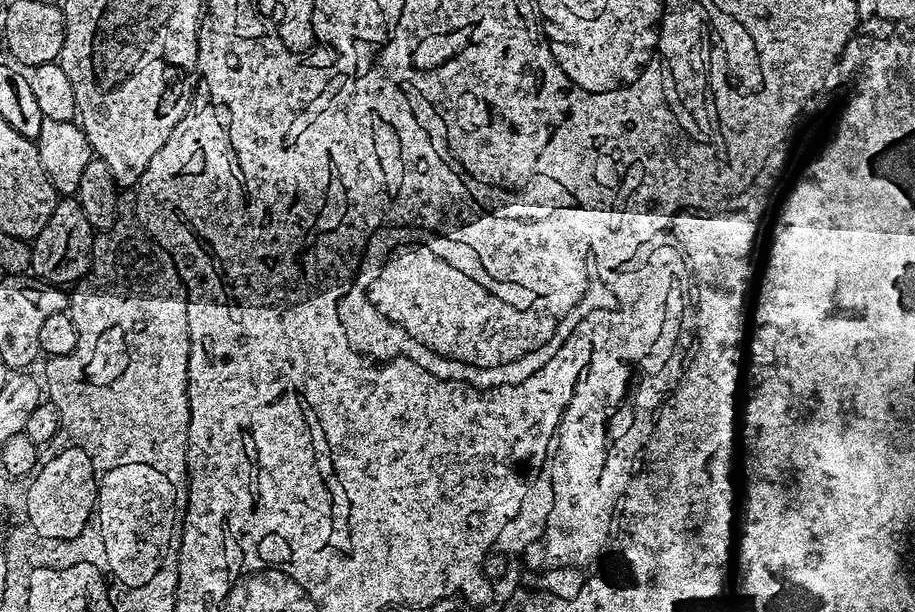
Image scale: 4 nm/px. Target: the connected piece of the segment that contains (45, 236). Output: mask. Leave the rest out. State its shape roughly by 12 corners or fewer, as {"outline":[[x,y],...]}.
{"outline":[[57,199],[31,241],[31,275],[72,286],[92,265],[79,199]]}

